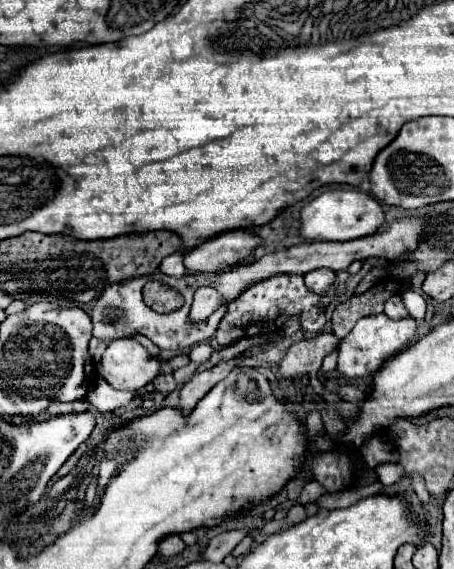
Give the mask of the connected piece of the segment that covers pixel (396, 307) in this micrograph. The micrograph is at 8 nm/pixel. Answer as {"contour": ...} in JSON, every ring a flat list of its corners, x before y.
{"contour":[[394,296,394,298,386,300,386,304,384,304,384,314,386,314,388,318,394,318,394,320,408,316,408,312,406,312,400,296]]}

